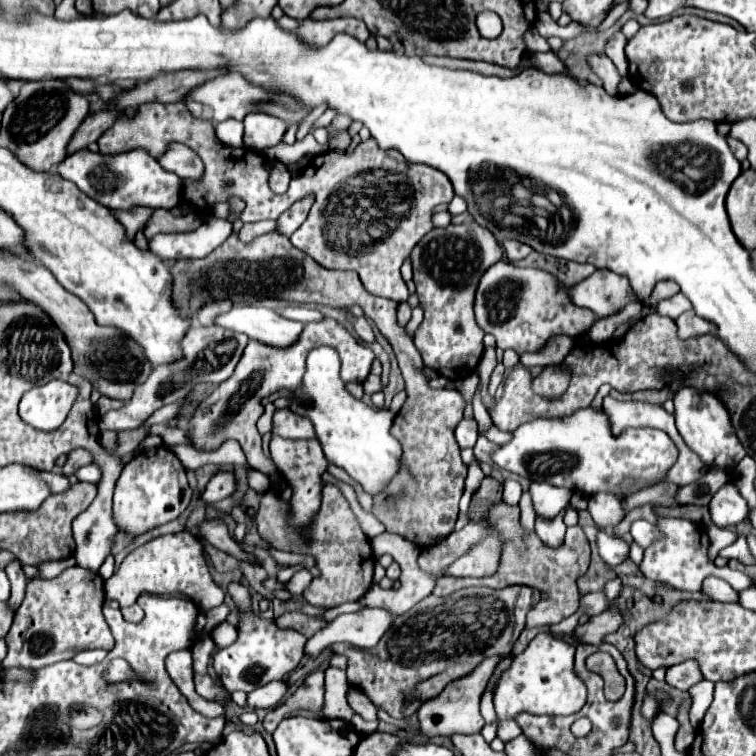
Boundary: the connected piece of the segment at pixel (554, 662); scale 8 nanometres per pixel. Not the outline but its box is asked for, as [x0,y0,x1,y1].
[493,633,587,719]

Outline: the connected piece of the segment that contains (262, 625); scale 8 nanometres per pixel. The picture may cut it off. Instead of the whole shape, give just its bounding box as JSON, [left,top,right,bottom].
[213,583,305,693]

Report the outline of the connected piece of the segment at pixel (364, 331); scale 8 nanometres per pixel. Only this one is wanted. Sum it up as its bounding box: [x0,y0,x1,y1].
[347,315,375,343]

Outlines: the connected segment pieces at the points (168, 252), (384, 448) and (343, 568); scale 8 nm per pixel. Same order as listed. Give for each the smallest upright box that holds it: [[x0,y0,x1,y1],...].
[[149,217,233,261],[289,349,401,495],[255,483,375,607]]

